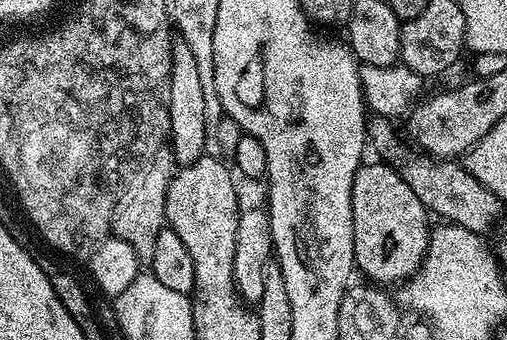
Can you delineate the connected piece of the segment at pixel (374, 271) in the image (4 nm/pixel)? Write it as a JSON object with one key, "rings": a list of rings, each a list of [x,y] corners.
{"rings":[[[374,161],[364,162],[357,169],[357,173],[353,177],[353,189],[351,190],[351,204],[353,205],[353,253],[355,254],[355,266],[361,272],[364,271],[366,278],[375,285],[387,285],[383,283],[395,283],[394,285],[402,284],[404,281],[414,275],[415,270],[423,264],[423,258],[427,252],[427,246],[431,240],[431,232],[433,230],[432,224],[427,224],[429,220],[429,212],[425,205],[421,205],[421,201],[417,201],[417,193],[413,193],[413,189],[409,189],[409,185],[405,185],[402,177],[395,172],[394,167],[382,162]]]}

